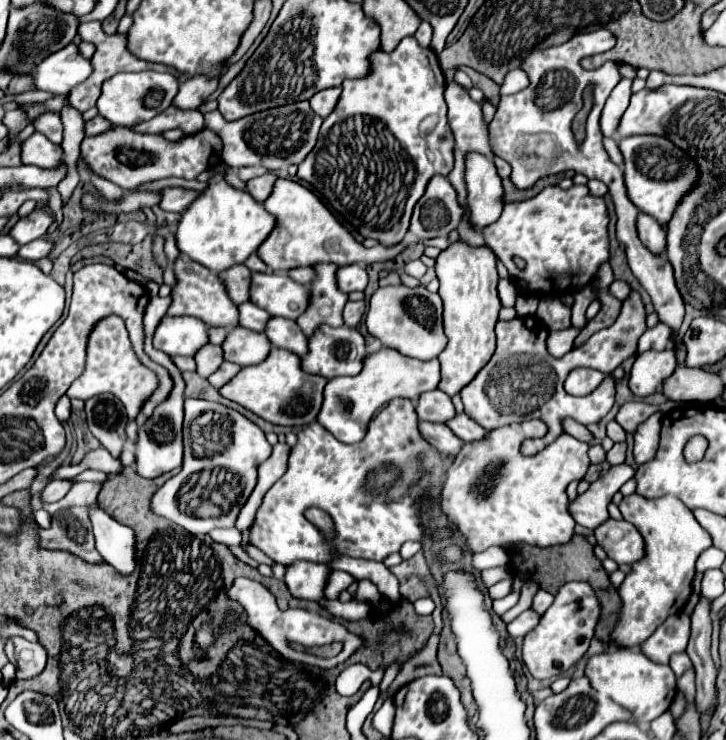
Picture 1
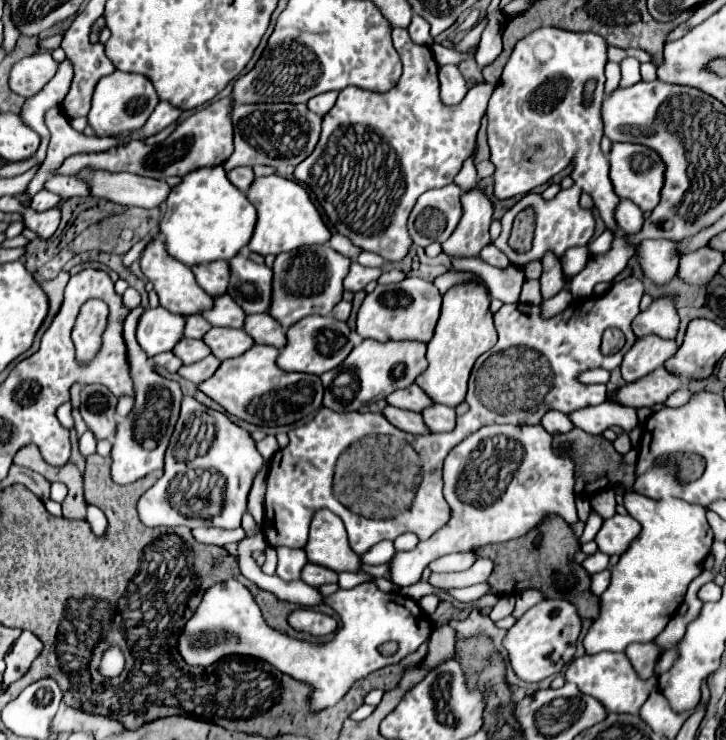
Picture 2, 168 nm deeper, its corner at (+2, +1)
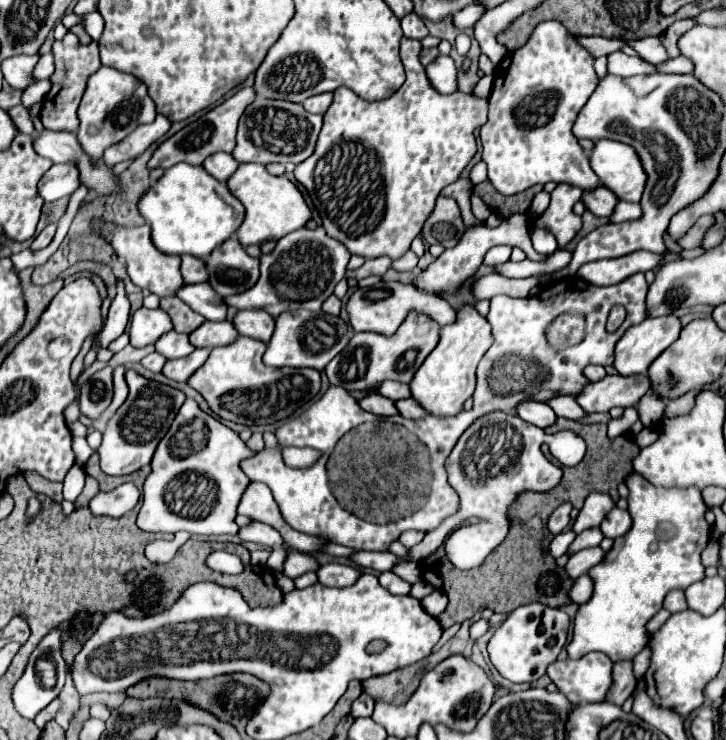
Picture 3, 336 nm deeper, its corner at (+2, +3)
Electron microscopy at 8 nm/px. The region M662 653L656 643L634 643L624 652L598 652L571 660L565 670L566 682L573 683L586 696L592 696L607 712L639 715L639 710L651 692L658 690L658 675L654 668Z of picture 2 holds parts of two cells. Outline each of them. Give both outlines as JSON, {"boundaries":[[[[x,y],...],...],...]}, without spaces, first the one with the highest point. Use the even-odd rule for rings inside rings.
{"boundaries":[[[[634,643],[624,650],[633,670],[642,679],[649,679],[655,675],[654,668],[662,653],[656,643]]],[[[598,652],[571,660],[565,670],[566,682],[573,683],[586,696],[592,696],[605,707],[607,712],[639,715],[639,710],[651,692],[658,690],[658,675],[642,679],[633,670],[624,652]]]]}

